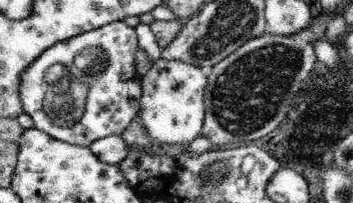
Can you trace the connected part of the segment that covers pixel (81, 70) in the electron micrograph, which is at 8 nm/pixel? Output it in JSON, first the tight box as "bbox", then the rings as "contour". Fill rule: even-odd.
{"bbox":[20,22,142,148],"contour":[[[113,22],[76,35],[46,49],[36,57],[20,75],[22,111],[33,120],[33,128],[45,132],[53,139],[89,148],[98,139],[119,135],[140,111],[142,94],[141,76],[135,70],[137,35],[125,22]]]}

